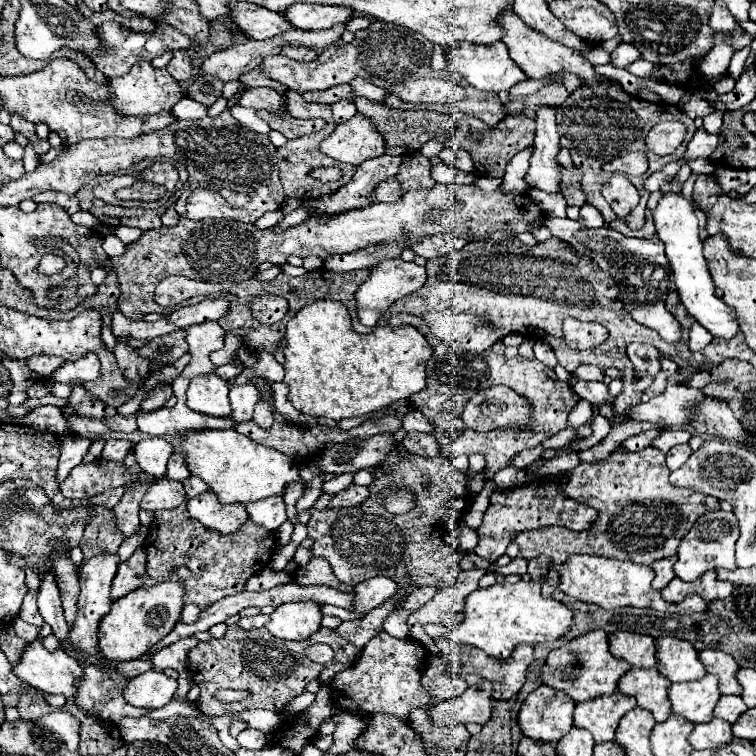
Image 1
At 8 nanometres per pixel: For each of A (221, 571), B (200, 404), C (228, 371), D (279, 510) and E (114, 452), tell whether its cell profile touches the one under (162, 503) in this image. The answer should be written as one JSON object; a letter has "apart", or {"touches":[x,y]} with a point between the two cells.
{"A":{"touches":[170,509]},"B":"apart","C":"apart","D":"apart","E":"apart"}

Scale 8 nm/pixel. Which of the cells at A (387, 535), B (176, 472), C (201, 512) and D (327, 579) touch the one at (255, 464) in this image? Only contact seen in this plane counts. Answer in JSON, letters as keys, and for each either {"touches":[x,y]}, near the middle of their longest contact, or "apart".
{"A":"apart","B":{"touches":[185,463]},"C":{"touches":[222,501]},"D":"apart"}

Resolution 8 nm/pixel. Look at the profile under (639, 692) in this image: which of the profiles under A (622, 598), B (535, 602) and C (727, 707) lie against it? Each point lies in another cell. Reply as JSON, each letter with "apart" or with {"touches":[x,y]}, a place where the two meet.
{"A":"apart","B":"apart","C":"apart"}

